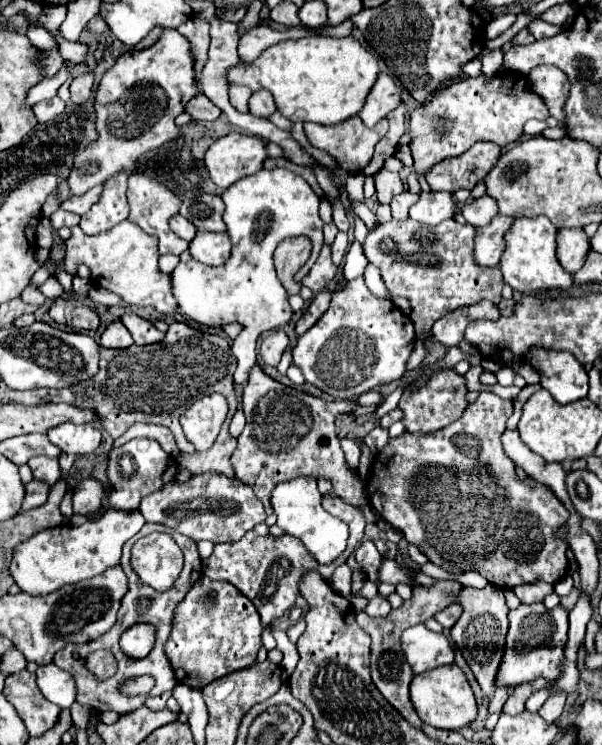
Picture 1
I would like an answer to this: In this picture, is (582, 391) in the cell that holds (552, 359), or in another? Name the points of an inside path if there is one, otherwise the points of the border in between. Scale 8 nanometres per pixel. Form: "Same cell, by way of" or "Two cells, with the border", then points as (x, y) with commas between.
Same cell, by way of (567, 373), (569, 388)

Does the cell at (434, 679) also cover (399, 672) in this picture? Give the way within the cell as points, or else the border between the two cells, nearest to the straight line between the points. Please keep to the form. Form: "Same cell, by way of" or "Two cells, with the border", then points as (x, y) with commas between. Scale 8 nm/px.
Two cells, with the border (414, 674), (414, 678), (410, 683), (409, 696), (418, 717), (423, 720), (423, 724)

